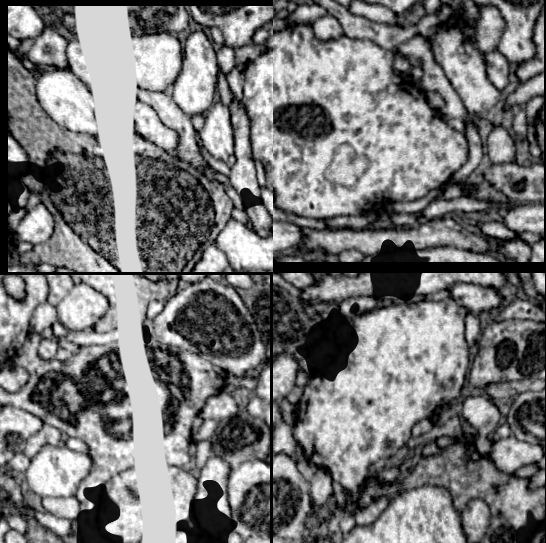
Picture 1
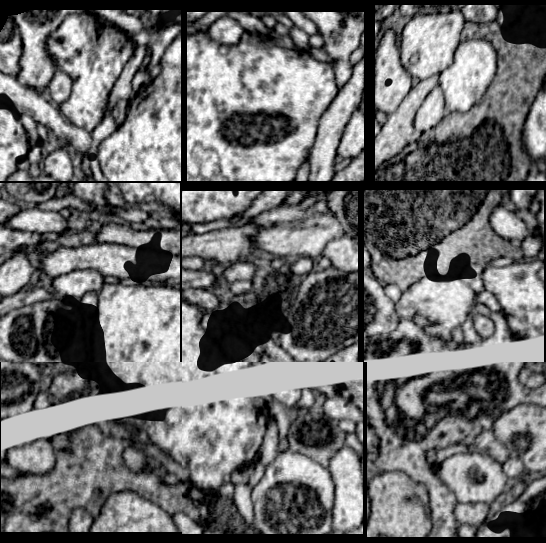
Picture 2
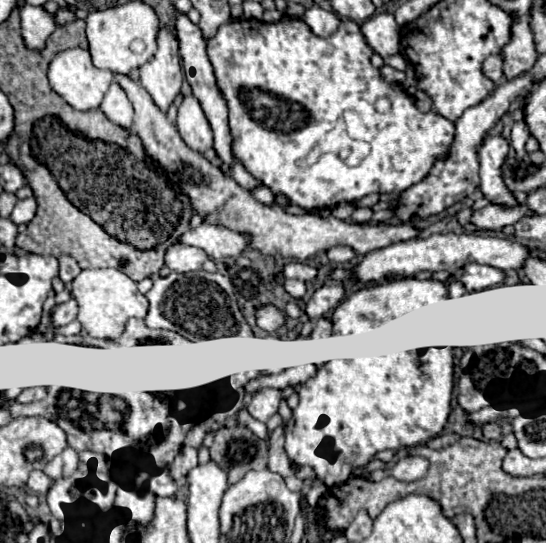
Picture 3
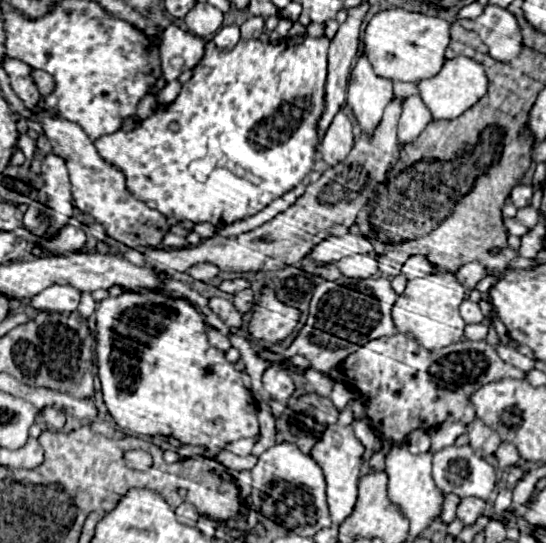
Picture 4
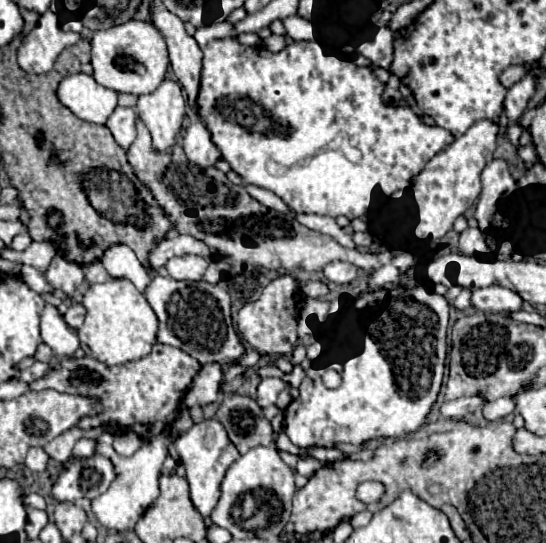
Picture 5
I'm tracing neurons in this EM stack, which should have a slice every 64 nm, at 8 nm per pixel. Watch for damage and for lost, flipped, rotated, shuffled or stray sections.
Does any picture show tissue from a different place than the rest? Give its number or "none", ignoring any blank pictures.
none

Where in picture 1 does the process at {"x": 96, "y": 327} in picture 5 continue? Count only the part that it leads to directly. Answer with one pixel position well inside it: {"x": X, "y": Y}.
{"x": 84, "y": 307}

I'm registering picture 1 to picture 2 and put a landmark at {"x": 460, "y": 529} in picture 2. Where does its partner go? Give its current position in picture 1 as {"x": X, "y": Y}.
{"x": 70, "y": 525}

